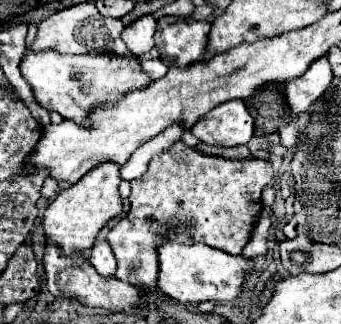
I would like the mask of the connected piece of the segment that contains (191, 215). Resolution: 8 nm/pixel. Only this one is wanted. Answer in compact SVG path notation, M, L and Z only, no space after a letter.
M182 141L174 143L166 153L150 161L142 177L130 181L130 211L126 219L116 223L108 233L118 263L116 277L138 289L156 287L158 233L166 233L178 241L192 237L192 241L202 241L230 255L240 255L260 215L260 193L272 179L272 163L264 157L242 161L210 157L184 147Z

